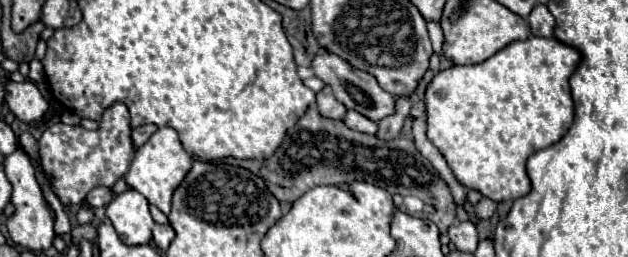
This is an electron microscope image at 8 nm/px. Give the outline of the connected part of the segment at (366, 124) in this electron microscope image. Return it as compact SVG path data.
M347 111L345 115L345 125L353 131L359 131L359 133L367 133L367 135L375 135L377 133L377 123L359 115L357 111Z

